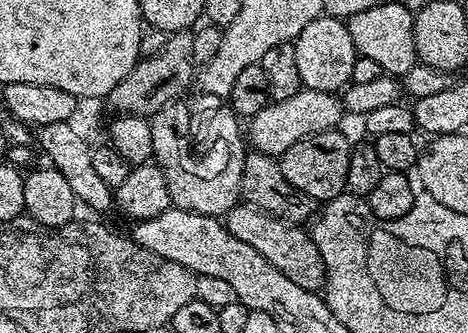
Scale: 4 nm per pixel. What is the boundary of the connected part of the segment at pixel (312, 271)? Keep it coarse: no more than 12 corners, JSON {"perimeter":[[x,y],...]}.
{"perimeter":[[241,203],[230,235],[298,287],[319,290],[324,260],[307,228]]}

